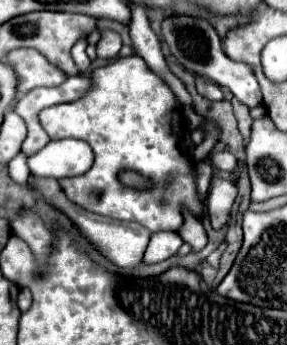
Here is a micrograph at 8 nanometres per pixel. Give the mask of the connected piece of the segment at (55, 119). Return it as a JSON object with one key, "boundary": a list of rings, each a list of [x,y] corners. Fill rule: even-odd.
{"boundary":[[[141,56],[119,58],[113,64],[95,68],[91,92],[87,92],[77,102],[57,104],[57,106],[41,110],[39,120],[51,140],[79,138],[79,140],[85,140],[95,154],[95,162],[87,170],[87,174],[59,180],[65,196],[71,202],[79,204],[81,208],[95,212],[95,214],[109,216],[113,220],[131,220],[131,222],[135,220],[139,224],[145,224],[145,228],[149,228],[151,232],[161,232],[161,230],[177,232],[184,222],[182,214],[184,208],[198,219],[203,216],[205,206],[197,194],[195,164],[183,152],[181,142],[179,142],[183,132],[187,130],[183,114],[181,114],[181,104],[179,104],[177,96],[173,94],[173,90],[165,84],[165,80],[147,68],[147,64],[143,62]],[[121,170],[133,170],[133,172],[145,176],[151,182],[151,188],[135,190],[131,186],[121,184],[121,180],[119,180]]]}

